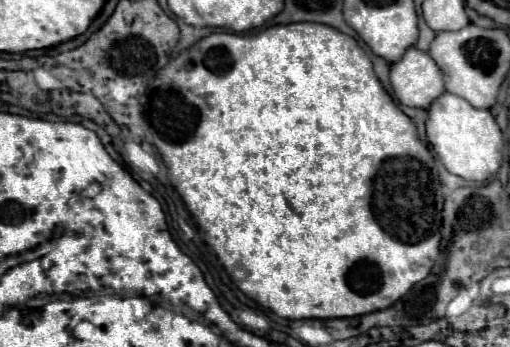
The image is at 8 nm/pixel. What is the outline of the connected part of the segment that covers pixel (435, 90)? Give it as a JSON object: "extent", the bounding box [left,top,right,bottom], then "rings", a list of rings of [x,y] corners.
{"extent":[391,46,445,108],"rings":[[[411,46],[405,56],[391,64],[391,86],[397,100],[413,108],[429,108],[429,104],[445,92],[443,72],[435,60]]]}

